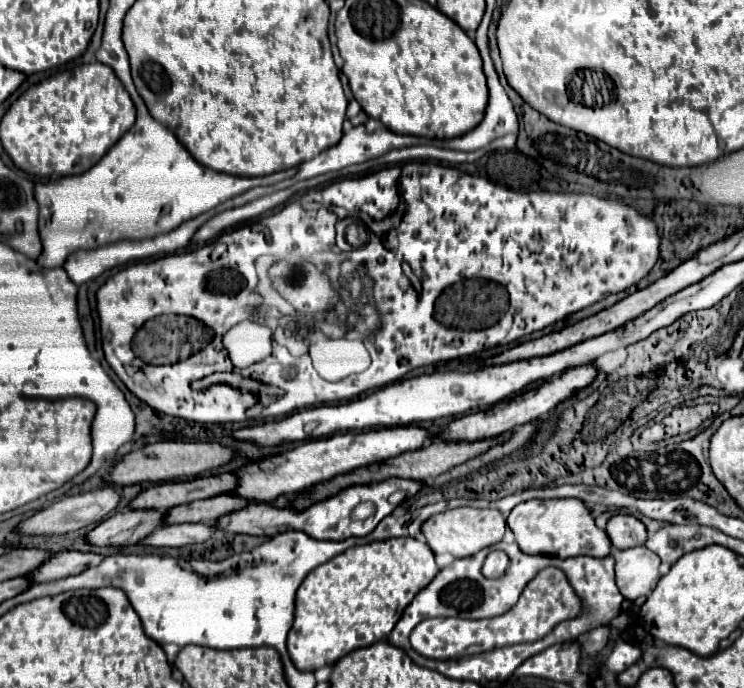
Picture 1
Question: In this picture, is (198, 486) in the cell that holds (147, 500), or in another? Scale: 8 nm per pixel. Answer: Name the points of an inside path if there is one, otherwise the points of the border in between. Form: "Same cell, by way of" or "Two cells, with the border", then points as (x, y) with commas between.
Same cell, by way of (172, 497)

